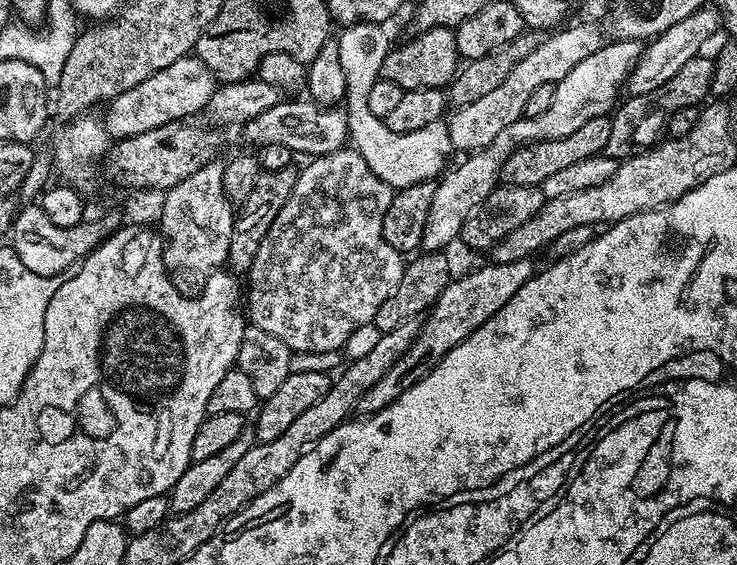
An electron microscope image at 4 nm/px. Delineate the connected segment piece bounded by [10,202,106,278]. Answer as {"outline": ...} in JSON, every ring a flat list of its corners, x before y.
{"outline":[[32,202,21,207,12,221,10,247,28,272,56,278,75,269,89,252,96,249,96,245,104,239,105,235,106,229,102,225,91,222,73,228,54,226,54,222,50,222,50,218,46,218,46,214,40,209,39,203]]}

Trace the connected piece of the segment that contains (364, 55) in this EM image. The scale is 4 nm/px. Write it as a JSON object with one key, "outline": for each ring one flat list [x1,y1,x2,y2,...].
{"outline":[[349,24,341,27,339,31,340,36,335,37,335,42,339,46,339,57,342,58,342,71,346,74,346,94,342,101,342,109,348,119,348,140,351,147,355,148,358,154,362,154,362,158,366,158,366,166,370,166,370,170,374,170,374,174,378,174,378,178,382,178,382,182,386,182,394,190,414,186,418,182,427,180,435,181,449,167,448,155,453,155,454,152,447,123,443,119,438,119,430,122,430,126,426,126,422,130,395,132,390,130,390,126,384,124,381,117,370,114,370,102,368,101,370,86,374,86,374,82,378,79,378,73,388,53,390,41,388,41,387,34,384,33,385,29,379,24]]}

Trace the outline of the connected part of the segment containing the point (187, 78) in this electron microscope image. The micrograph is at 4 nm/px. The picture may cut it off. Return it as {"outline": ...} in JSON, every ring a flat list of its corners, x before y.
{"outline":[[189,54,178,58,178,62,170,62,166,70,150,74,146,82,138,82,138,86,115,96,107,105,108,113,103,113,102,119,109,137,146,134,146,130,158,130,158,126,166,126,166,122,195,117,195,112,203,113,217,87,216,75,195,54]]}

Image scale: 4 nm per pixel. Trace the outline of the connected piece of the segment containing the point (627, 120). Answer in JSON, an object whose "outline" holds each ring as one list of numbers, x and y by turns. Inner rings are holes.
{"outline":[[697,54,690,58,690,62,686,62,686,66,682,66,682,70,678,70,678,74,670,78,670,82,658,86,658,90,650,90,650,94,641,96,628,96,625,104,623,101,611,113,610,142,604,147,605,157,623,162,632,156,650,151,665,135,668,120,674,113,686,106,699,105,705,99,703,96,709,95,714,78,714,59,711,55,704,55]]}

